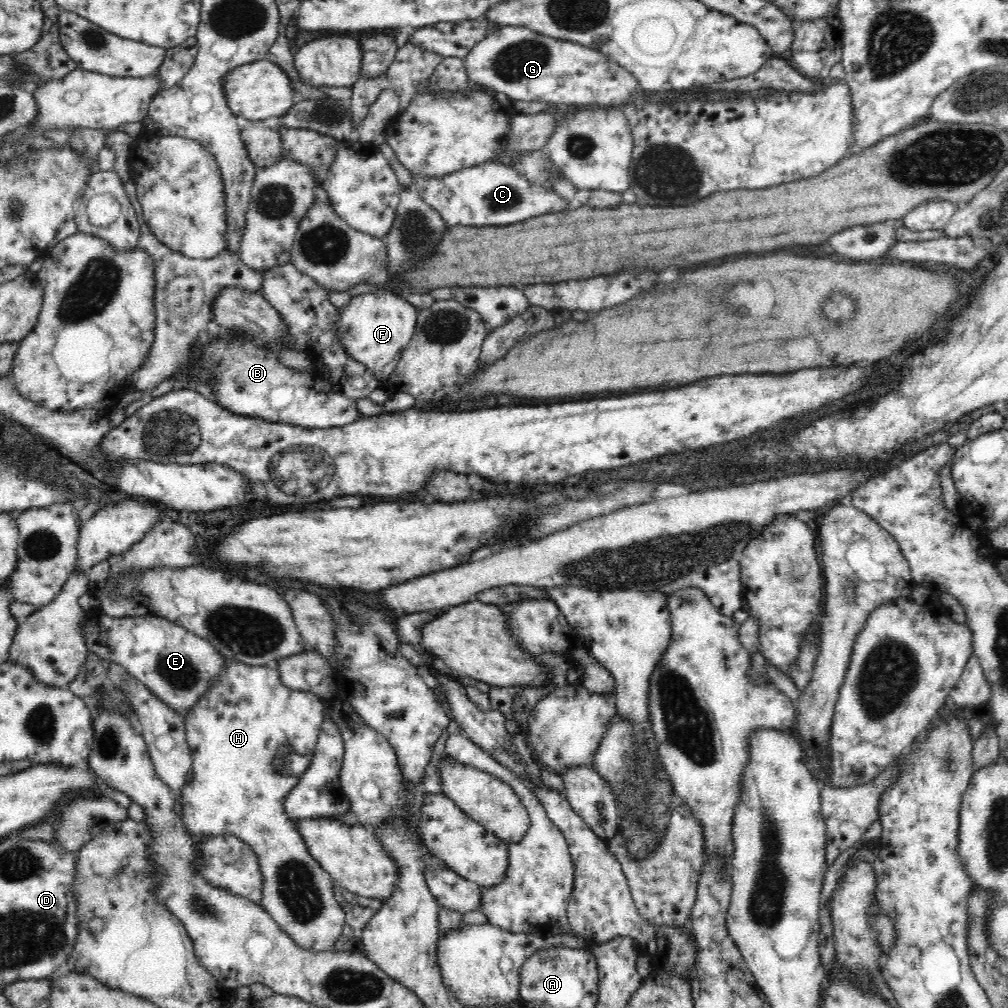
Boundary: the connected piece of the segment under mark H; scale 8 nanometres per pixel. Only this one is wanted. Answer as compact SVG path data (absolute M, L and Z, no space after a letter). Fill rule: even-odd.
M226 659L224 670L218 674L212 688L200 696L184 718L187 744L192 753L193 778L182 787L180 804L181 819L190 833L204 839L233 834L252 847L263 874L261 905L298 947L316 952L334 950L343 936L345 910L335 899L332 877L308 852L295 820L285 813L284 797L296 786L296 781L278 774L272 760L282 746L291 748L294 753L312 755L322 730L324 708L325 701L313 691L284 686L279 669L273 665L252 666Z

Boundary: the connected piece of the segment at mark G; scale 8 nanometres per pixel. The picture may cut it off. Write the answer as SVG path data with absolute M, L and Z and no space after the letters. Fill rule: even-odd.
M522 26L501 27L497 32L493 31L488 34L484 40L470 50L464 61L472 86L491 93L504 92L511 100L528 100L528 102L534 100L550 103L553 107L624 106L630 97L635 96L638 89L642 89L630 70L603 52L580 44L542 36Z

